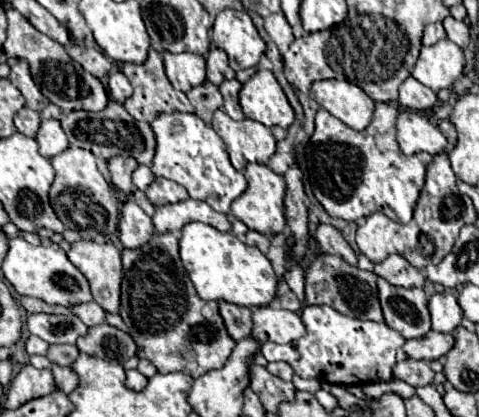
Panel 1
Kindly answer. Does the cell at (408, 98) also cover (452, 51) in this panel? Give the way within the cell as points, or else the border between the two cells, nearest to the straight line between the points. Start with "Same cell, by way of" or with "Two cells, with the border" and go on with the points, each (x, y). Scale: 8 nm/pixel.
Two cells, with the border (411, 75), (436, 93)

